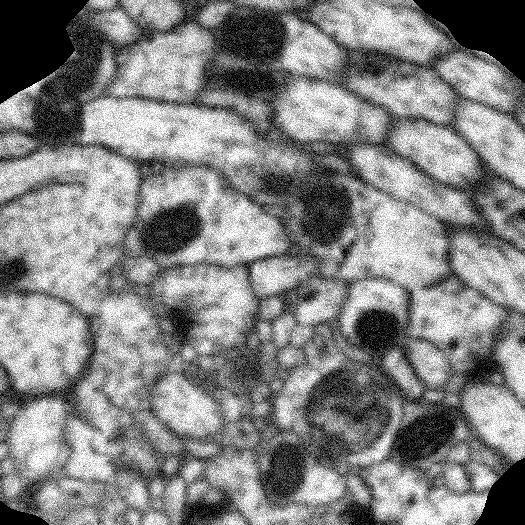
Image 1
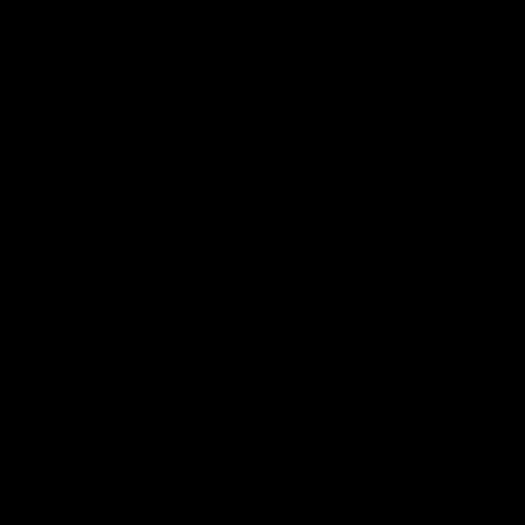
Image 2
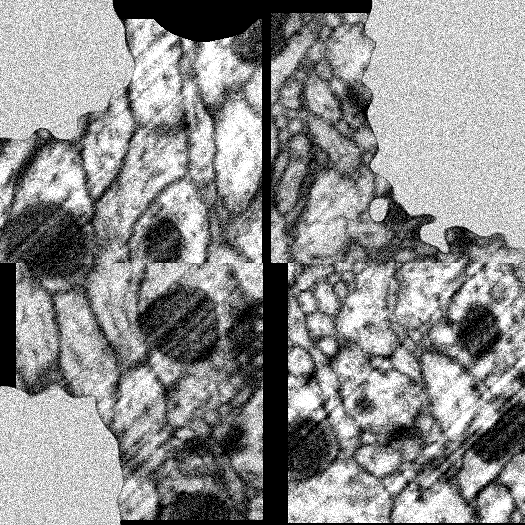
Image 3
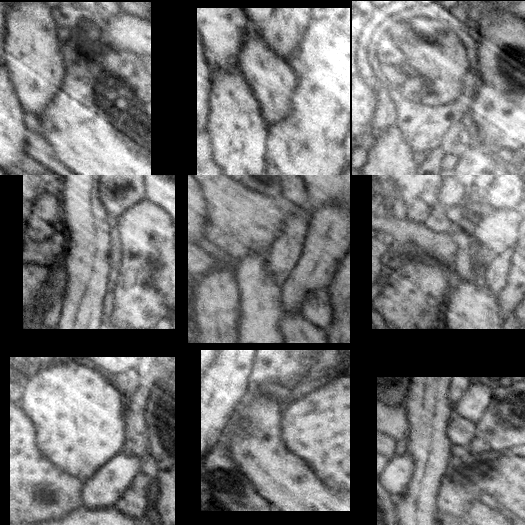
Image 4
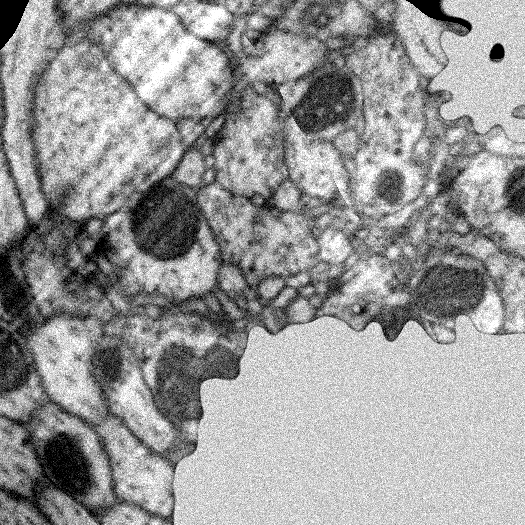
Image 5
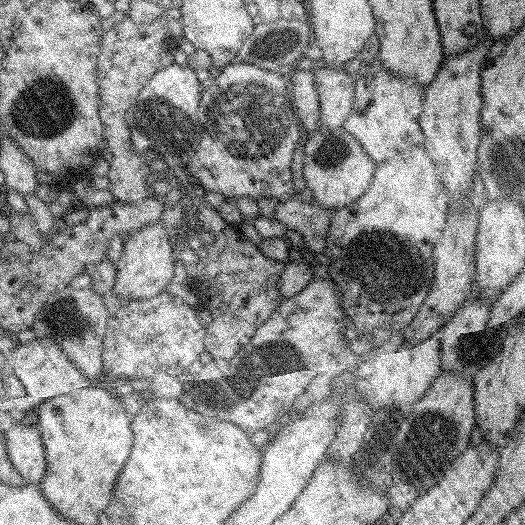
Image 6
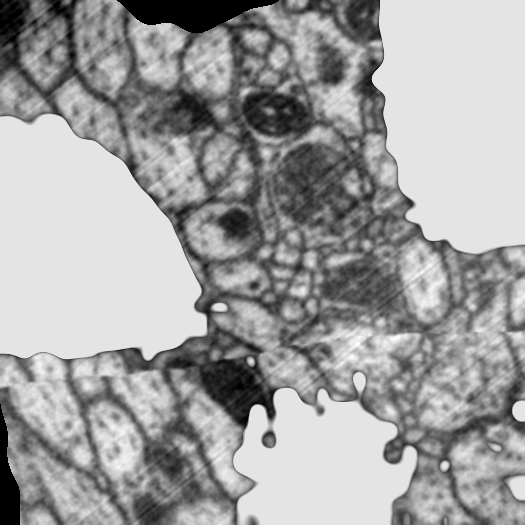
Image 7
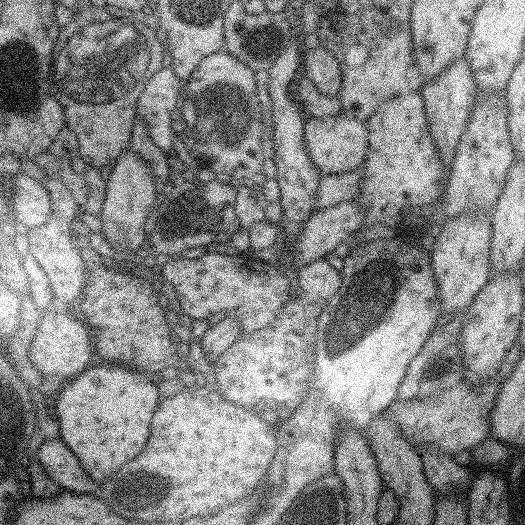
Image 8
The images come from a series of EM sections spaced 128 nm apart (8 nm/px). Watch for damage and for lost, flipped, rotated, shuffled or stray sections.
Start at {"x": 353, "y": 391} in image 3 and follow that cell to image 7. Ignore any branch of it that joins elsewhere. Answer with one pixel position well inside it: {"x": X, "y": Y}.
{"x": 473, "y": 374}

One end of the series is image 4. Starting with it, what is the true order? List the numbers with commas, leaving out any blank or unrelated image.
4, 8, 7, 1, 6, 5, 3

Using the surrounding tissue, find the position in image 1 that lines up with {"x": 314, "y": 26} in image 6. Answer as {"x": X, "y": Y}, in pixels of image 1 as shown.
{"x": 459, "y": 420}

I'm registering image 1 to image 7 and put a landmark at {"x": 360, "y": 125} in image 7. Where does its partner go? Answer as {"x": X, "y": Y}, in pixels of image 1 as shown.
{"x": 358, "y": 489}

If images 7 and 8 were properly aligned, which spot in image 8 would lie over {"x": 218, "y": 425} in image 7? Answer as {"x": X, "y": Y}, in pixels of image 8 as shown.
{"x": 379, "y": 348}

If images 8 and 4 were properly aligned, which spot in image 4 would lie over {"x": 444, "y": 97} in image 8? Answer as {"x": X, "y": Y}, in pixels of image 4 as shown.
{"x": 277, "y": 105}

